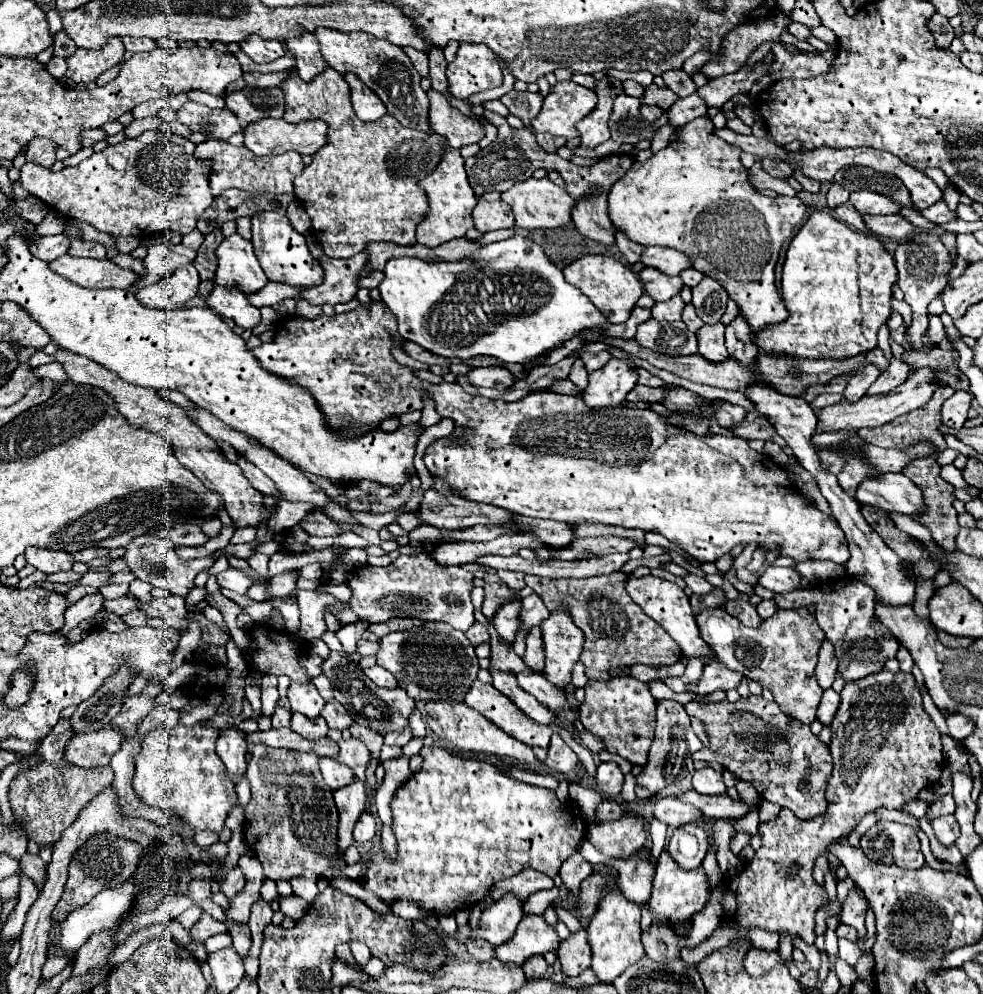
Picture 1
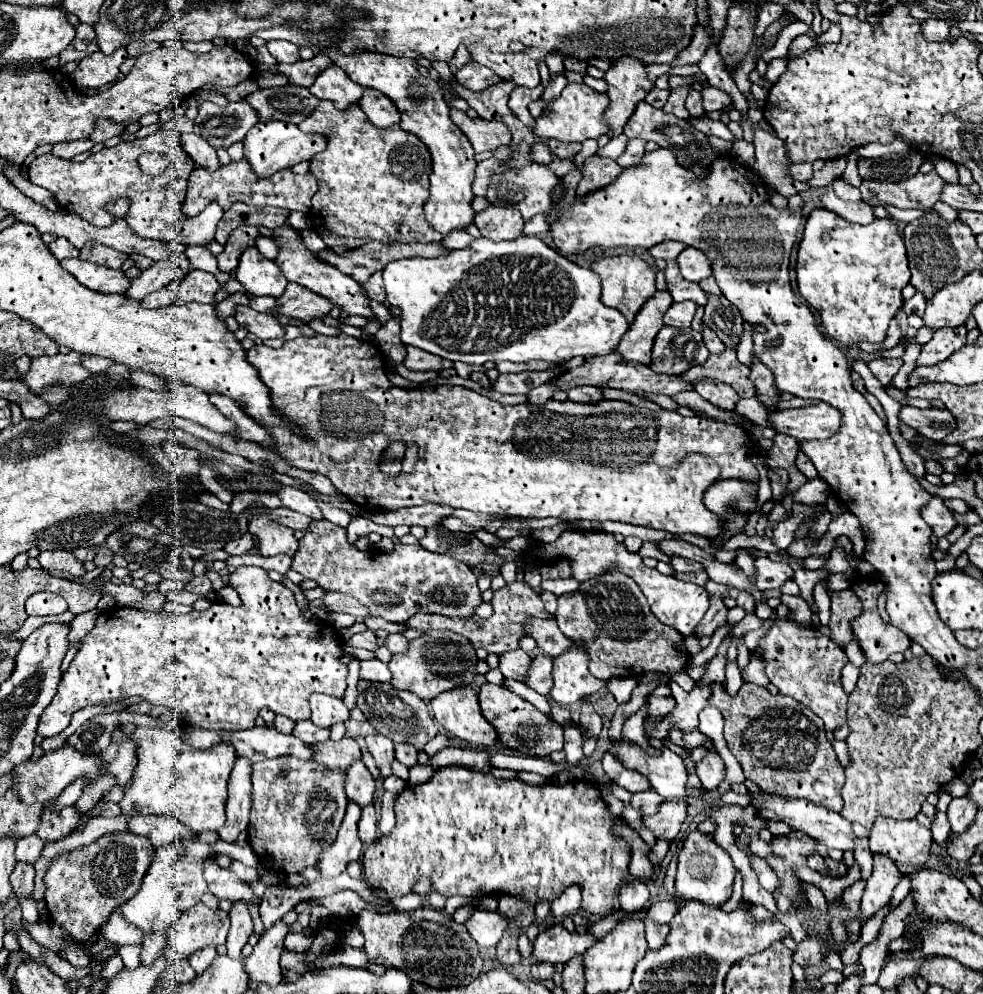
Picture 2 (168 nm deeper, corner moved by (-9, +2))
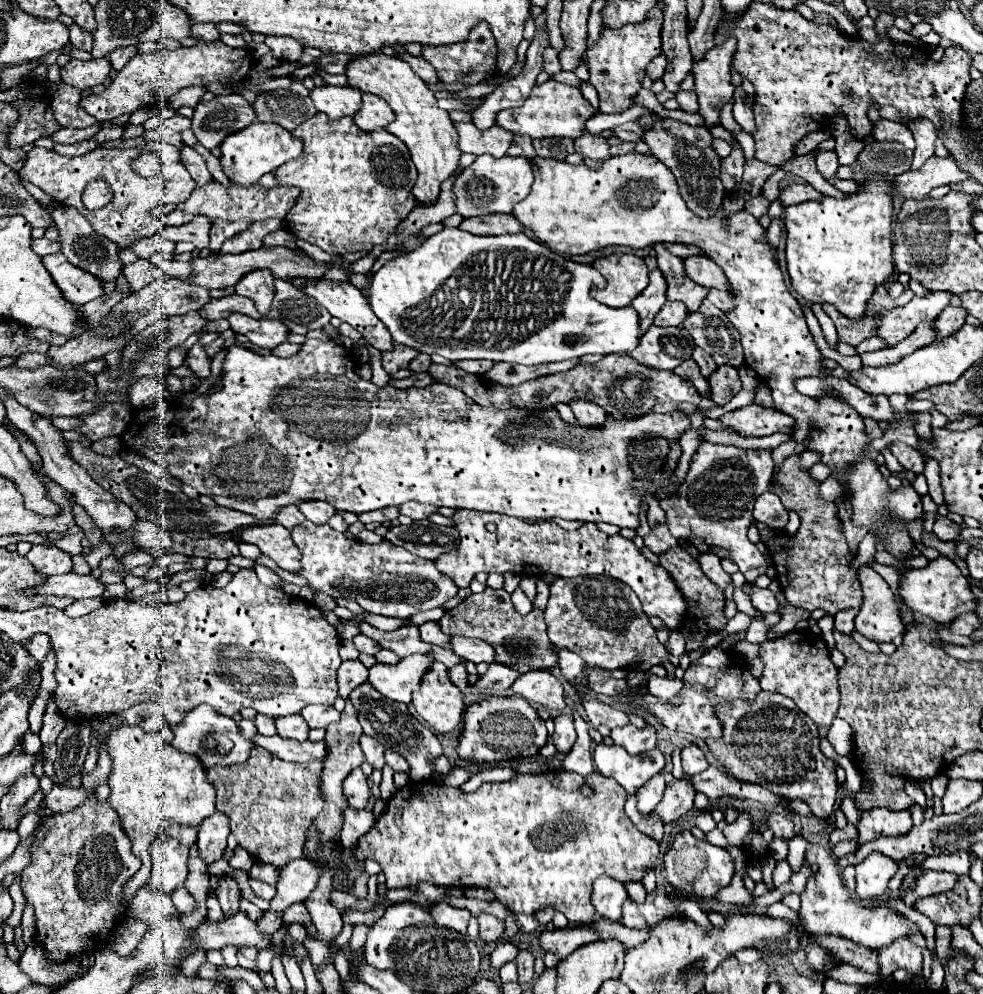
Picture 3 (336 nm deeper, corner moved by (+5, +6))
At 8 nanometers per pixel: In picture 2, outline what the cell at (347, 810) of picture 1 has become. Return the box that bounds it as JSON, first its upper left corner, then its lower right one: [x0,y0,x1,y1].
[316,802,362,878]

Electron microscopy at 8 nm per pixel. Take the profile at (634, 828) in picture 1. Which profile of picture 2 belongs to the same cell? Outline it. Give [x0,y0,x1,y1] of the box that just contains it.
[644,800,688,840]

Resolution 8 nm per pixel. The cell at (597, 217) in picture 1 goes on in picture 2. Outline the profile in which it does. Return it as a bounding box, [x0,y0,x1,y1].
[576,156,622,196]

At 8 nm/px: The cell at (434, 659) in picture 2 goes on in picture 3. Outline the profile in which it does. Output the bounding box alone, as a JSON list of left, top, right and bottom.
[368,654,434,704]

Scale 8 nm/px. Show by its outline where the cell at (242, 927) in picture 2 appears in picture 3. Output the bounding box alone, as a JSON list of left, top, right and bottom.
[216,876,240,918]

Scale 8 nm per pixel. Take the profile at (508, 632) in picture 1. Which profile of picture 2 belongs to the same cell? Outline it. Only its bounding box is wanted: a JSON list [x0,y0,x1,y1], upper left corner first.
[526,618,572,658]

